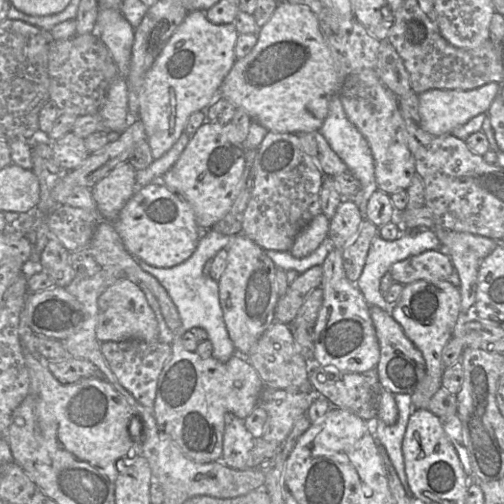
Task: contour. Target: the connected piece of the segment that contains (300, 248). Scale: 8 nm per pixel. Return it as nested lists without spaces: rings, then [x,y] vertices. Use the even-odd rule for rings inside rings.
[[[320,213],[300,232],[289,251],[301,259],[313,253],[329,235],[330,220]]]

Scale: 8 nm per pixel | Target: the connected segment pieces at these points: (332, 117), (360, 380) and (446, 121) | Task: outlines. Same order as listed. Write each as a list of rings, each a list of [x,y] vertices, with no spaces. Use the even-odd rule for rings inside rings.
[[[335,93],[329,103],[328,115],[319,132],[325,137],[334,152],[347,165],[348,170],[360,181],[360,191],[352,197],[343,197],[341,201],[350,199],[359,208],[362,217],[367,219],[367,205],[371,195],[379,190],[375,178],[374,158],[366,138],[347,118],[339,94]]]
[[[311,364],[308,379],[310,387],[316,395],[327,399],[332,408],[349,411],[368,422],[378,420],[378,405],[383,387],[375,371],[363,373],[340,372],[335,369]]]
[[[490,82],[470,90],[430,89],[419,96],[420,127],[426,132],[442,136],[452,131],[473,117],[487,113],[495,98],[499,95],[502,84]]]

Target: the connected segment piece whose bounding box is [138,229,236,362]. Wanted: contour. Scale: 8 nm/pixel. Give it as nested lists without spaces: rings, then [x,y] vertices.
[[[213,229],[202,230],[198,246],[192,256],[181,264],[170,268],[158,268],[138,260],[140,268],[155,277],[166,289],[182,321],[181,328],[174,331],[169,327],[167,329],[160,312],[157,312],[148,301],[158,322],[160,341],[169,344],[172,339],[174,340],[175,334],[184,334],[192,328],[203,328],[207,332],[208,340],[213,346],[212,357],[220,362],[227,362],[236,353],[235,346],[229,337],[220,305],[219,284],[203,272],[205,263],[209,259],[213,260],[221,249],[227,248],[233,237],[218,233]]]

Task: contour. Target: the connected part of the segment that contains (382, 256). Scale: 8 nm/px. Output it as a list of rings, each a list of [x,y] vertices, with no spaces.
[[[430,229],[403,232],[401,237],[392,241],[385,240],[378,235],[371,244],[361,277],[353,284],[360,289],[366,302],[370,306],[378,306],[391,314],[394,304],[385,301],[380,289],[380,282],[384,274],[389,272],[396,262],[405,260],[411,256],[419,255],[428,250],[439,250],[442,249],[442,247],[442,243],[436,233]]]

